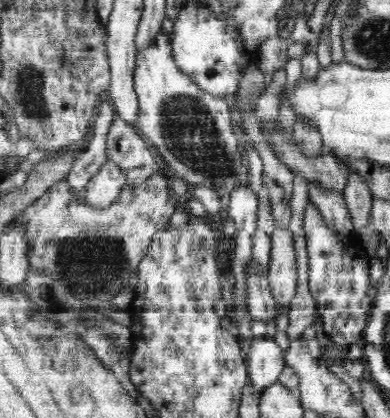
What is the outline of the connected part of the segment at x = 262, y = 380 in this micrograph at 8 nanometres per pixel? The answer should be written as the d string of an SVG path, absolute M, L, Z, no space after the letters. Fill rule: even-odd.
M265 336L251 340L247 367L250 381L258 395L271 384L278 383L280 373L286 366L284 359L285 352L274 339Z

